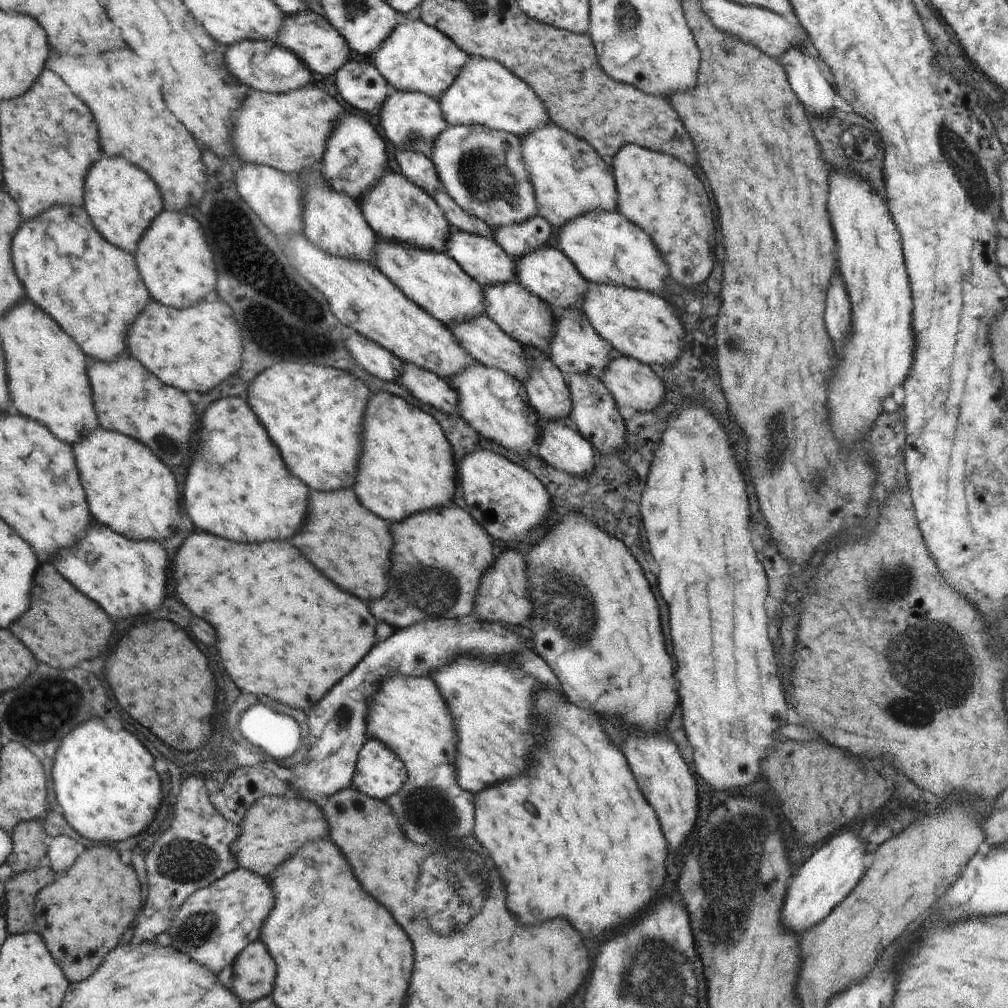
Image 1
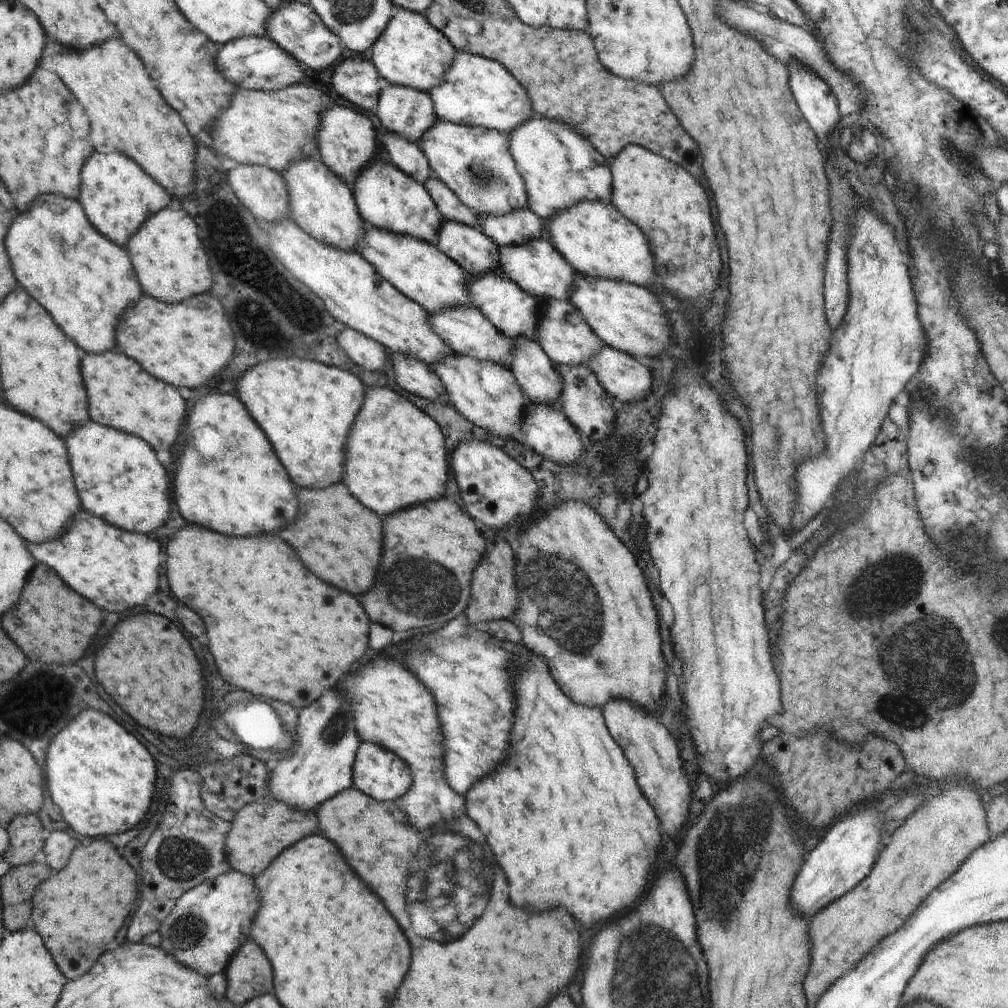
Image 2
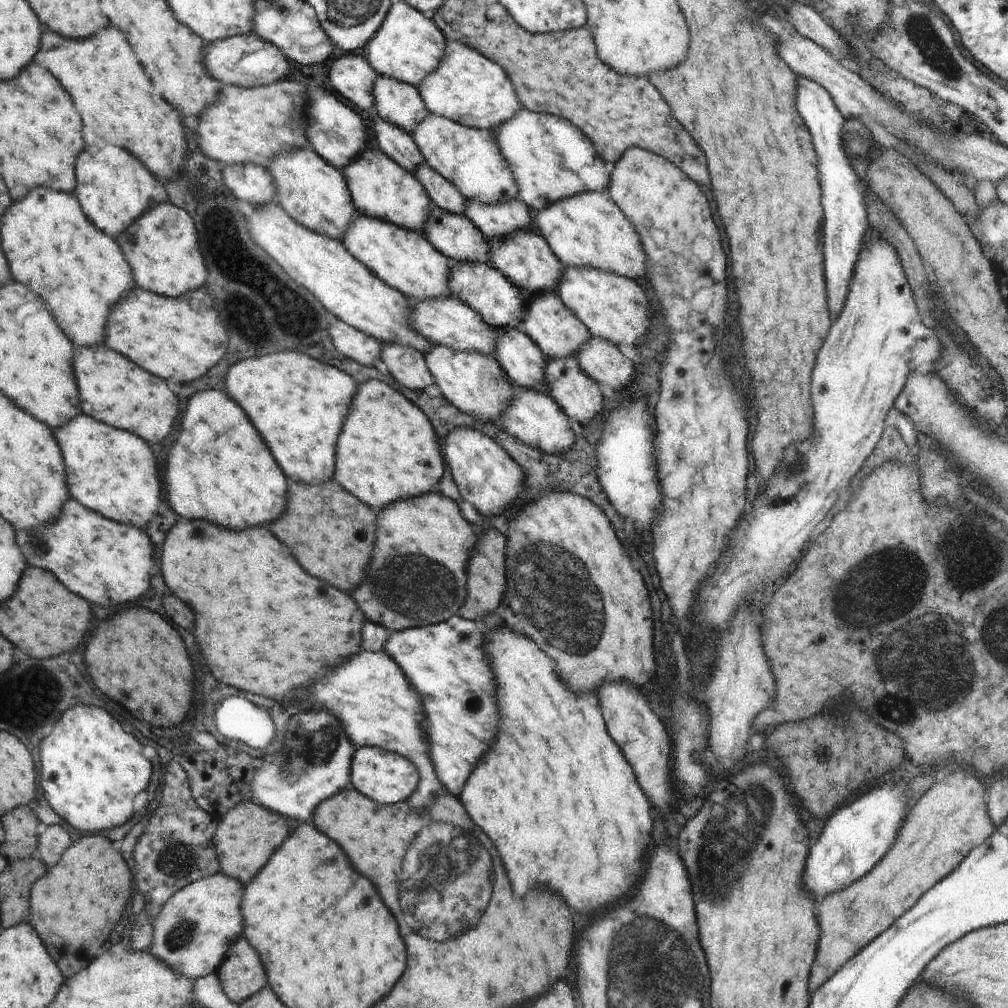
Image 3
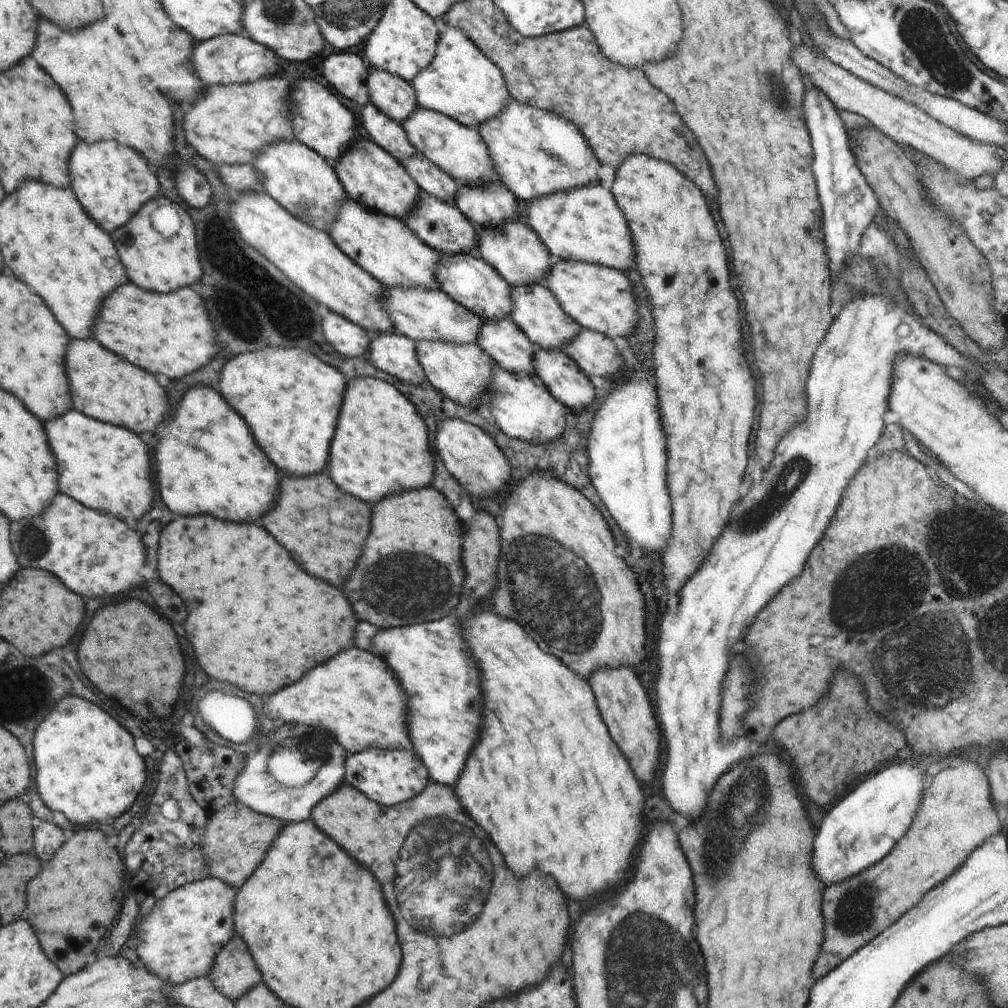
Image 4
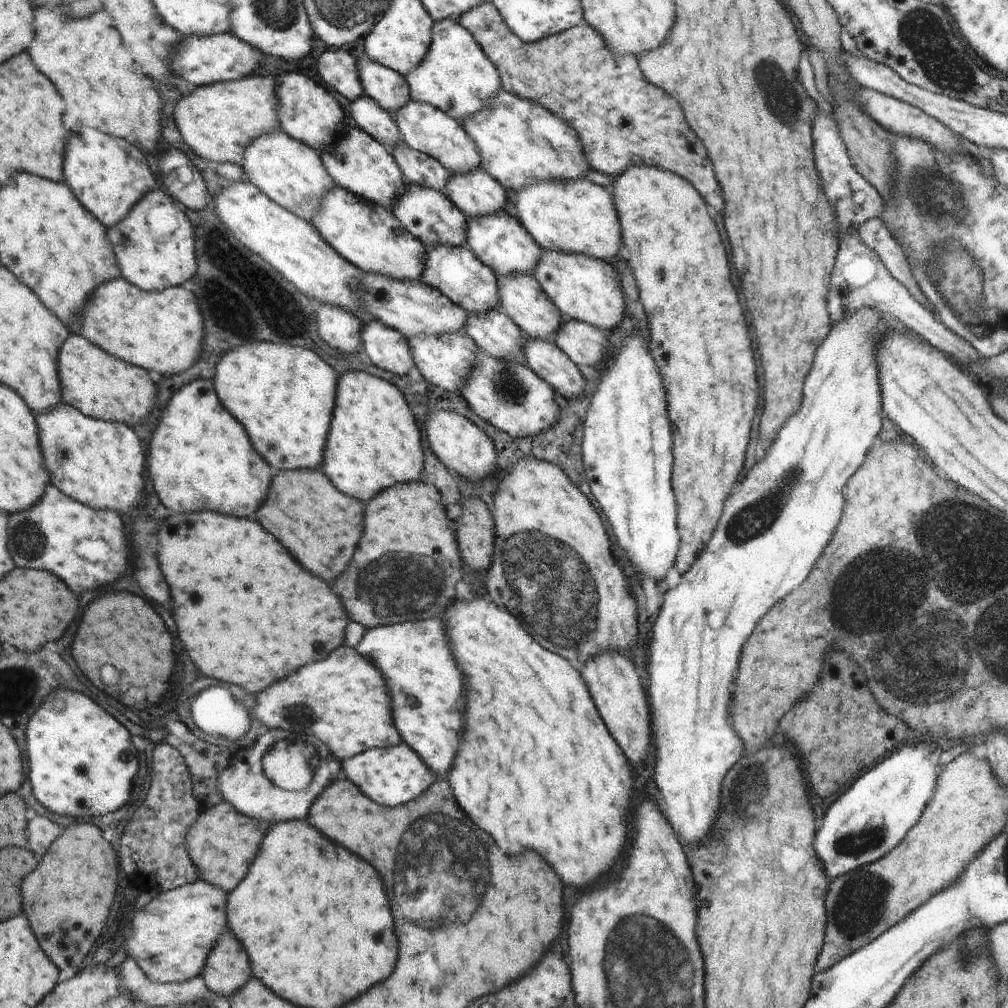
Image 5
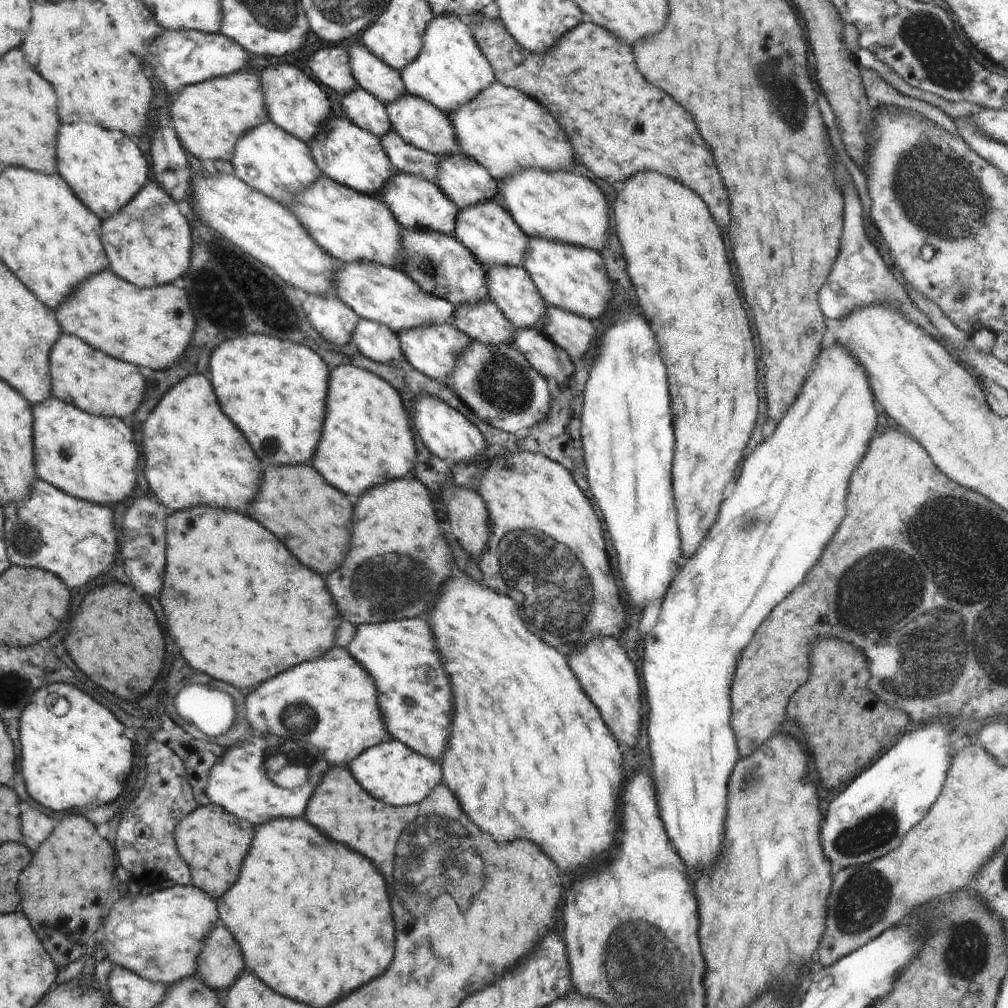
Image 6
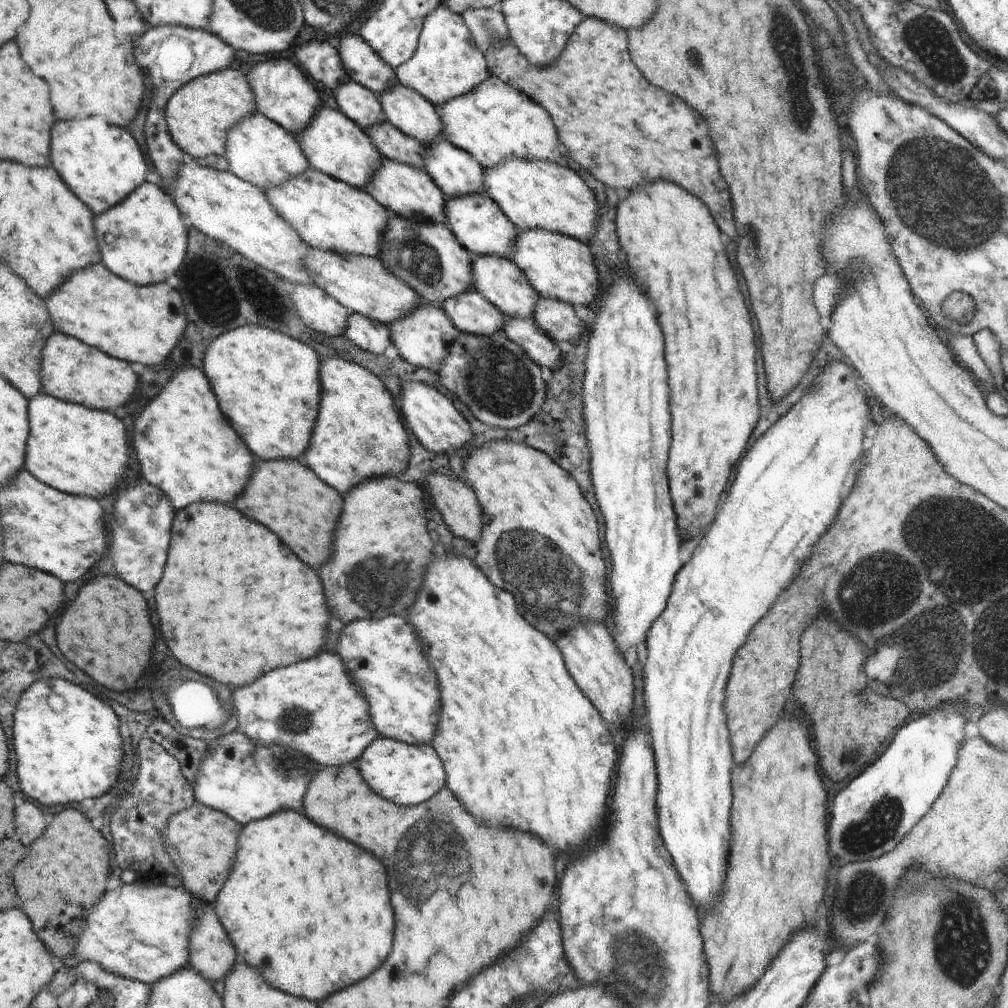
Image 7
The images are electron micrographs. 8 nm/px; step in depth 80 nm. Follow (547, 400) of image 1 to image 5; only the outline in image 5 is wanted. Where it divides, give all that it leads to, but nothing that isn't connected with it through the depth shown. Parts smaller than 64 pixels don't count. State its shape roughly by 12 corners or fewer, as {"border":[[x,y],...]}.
{"border":[[498,308],[468,312],[464,334],[498,360],[526,363],[526,336]]}

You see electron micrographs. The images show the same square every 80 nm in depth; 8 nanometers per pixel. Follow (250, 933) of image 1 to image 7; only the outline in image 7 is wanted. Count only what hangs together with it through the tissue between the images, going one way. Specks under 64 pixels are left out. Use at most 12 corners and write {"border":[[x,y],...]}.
{"border":[[116,880],[78,962],[149,985],[190,968],[201,904]]}

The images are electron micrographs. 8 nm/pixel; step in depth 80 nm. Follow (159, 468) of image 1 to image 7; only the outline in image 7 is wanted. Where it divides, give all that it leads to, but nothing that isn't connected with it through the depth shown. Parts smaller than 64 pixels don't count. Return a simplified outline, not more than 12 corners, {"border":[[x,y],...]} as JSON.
{"border":[[29,400],[25,468],[63,493],[102,498],[130,446],[108,411]]}

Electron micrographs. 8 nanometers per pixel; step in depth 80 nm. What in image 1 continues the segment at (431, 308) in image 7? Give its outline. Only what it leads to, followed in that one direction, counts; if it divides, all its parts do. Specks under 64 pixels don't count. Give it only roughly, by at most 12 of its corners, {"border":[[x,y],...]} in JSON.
{"border":[[476,362],[448,381],[458,414],[520,456],[543,421],[526,390]]}

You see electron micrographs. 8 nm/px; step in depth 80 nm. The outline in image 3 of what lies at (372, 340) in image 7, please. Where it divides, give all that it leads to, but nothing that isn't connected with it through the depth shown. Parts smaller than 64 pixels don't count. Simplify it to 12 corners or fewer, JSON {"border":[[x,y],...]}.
{"border":[[383,344],[381,360],[398,387],[435,392],[420,351]]}

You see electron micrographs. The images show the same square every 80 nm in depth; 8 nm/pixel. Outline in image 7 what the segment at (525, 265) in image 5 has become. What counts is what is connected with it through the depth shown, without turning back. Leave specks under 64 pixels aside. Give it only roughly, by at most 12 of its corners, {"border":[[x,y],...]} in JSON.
{"border":[[487,194],[448,198],[473,256],[512,260],[517,227]]}

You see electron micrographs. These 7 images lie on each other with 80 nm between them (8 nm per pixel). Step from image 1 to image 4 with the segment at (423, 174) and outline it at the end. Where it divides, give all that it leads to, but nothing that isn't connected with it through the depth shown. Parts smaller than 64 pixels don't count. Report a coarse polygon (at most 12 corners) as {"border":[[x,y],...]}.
{"border":[[371,102],[359,114],[371,140],[400,163],[418,153],[401,124]]}

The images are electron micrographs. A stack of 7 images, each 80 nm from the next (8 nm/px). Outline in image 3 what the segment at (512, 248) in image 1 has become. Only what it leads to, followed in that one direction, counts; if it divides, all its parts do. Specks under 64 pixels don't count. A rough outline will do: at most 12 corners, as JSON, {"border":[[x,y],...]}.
{"border":[[519,198],[497,205],[465,202],[465,214],[488,239],[534,229]]}

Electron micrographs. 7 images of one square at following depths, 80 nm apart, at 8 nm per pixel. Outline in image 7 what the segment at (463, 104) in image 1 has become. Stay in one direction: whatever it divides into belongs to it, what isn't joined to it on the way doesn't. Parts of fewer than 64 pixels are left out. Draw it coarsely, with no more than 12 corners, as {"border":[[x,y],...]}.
{"border":[[438,5],[401,85],[440,112],[492,76],[463,16]]}

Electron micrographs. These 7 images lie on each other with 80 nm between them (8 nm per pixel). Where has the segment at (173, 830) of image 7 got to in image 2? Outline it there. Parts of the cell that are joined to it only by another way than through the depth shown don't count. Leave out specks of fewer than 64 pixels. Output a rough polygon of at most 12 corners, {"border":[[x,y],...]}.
{"border":[[266,798],[234,814],[231,871],[254,879],[318,833],[315,811]]}

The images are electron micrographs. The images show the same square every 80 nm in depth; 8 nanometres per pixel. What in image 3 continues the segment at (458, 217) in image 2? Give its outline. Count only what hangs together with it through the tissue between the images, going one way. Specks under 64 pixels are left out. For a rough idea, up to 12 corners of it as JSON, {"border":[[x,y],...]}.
{"border":[[426,161],[412,174],[436,208],[465,214],[466,200]]}

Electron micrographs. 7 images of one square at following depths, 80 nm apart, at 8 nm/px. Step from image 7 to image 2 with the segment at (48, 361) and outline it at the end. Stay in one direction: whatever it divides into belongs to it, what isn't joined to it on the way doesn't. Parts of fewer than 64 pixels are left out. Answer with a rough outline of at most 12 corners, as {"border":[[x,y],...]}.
{"border":[[118,352],[84,356],[90,418],[176,452],[186,402]]}

